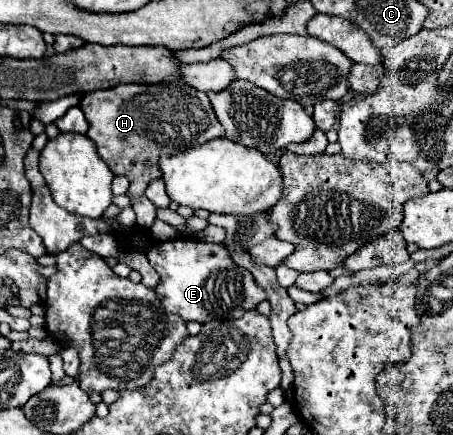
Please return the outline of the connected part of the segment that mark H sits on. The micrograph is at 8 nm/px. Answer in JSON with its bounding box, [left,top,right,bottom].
[80,81,224,229]

